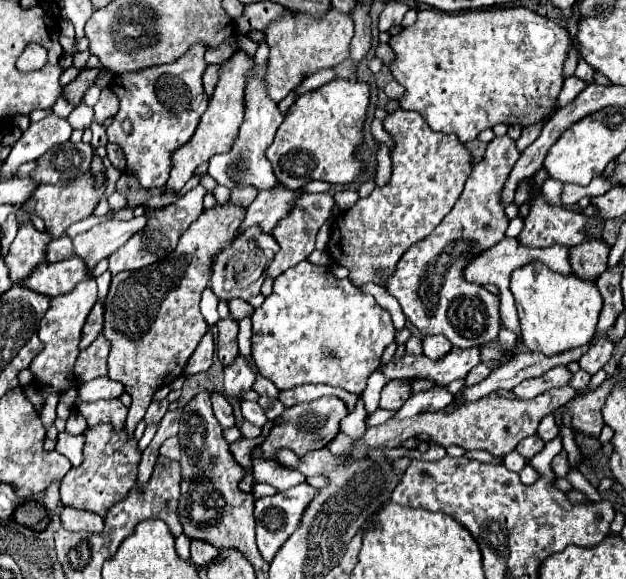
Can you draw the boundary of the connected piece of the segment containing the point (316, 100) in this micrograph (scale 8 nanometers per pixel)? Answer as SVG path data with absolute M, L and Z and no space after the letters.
M333 79L317 91L297 99L277 129L271 149L267 149L267 159L271 157L277 181L289 189L301 189L313 179L343 185L361 179L365 163L357 157L357 151L363 145L369 99L371 91L367 83L347 79Z

